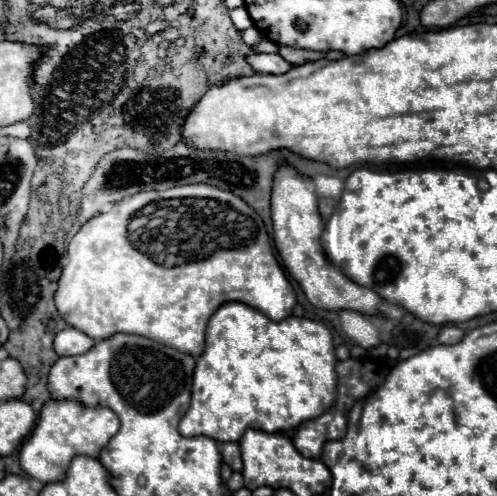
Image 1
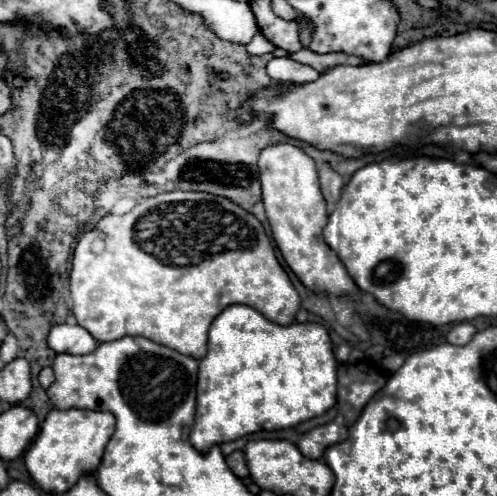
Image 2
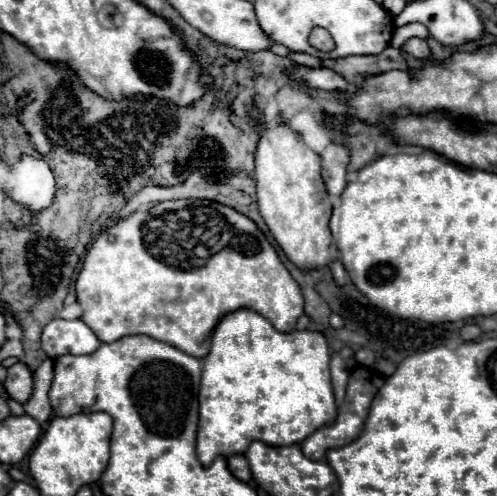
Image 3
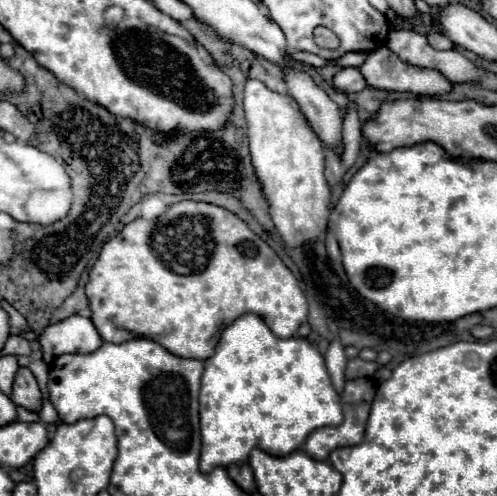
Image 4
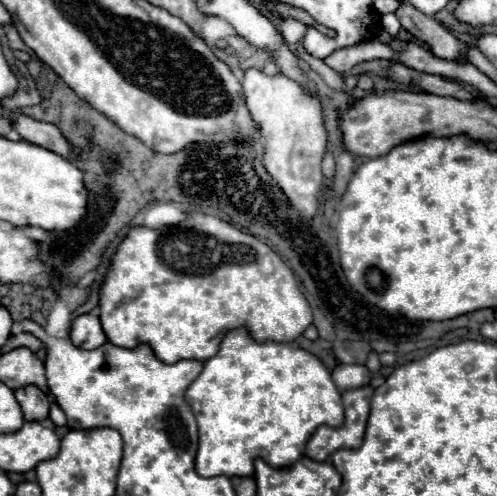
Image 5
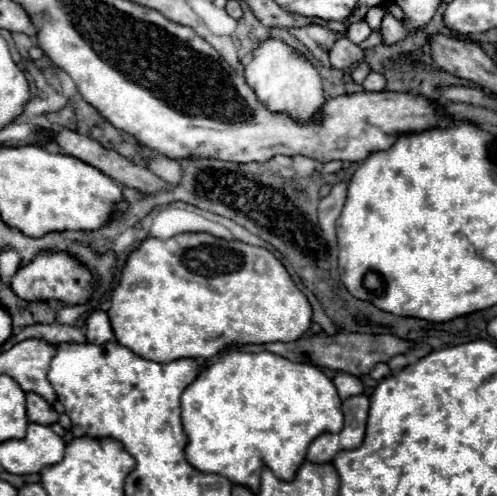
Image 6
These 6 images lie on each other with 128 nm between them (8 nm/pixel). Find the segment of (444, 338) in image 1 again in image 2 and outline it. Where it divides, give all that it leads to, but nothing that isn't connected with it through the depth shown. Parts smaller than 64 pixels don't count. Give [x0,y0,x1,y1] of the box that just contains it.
[446,322,476,346]

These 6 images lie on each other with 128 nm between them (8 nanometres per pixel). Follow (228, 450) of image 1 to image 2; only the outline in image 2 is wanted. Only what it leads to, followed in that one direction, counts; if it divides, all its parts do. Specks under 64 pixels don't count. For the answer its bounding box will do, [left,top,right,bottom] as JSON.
[226,450,248,478]

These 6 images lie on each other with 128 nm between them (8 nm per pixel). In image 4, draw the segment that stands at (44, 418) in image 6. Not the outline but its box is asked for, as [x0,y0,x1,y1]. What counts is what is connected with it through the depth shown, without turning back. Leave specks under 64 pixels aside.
[12,368,42,410]

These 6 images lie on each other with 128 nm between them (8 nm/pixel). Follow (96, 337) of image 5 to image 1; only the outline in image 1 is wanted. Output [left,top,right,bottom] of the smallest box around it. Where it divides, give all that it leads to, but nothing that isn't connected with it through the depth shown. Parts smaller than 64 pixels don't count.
[54,328,94,356]

